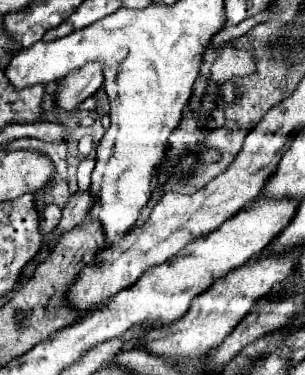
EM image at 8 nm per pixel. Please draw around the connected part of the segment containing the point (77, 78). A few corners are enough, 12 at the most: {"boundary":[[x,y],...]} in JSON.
{"boundary":[[100,64],[66,76],[56,104],[74,110],[102,88]]}

